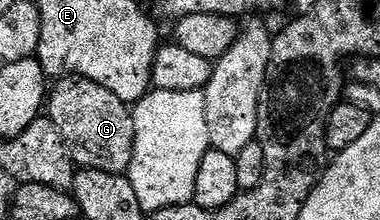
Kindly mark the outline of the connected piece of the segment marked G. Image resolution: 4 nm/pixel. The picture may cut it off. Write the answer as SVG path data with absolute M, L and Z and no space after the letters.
M63 77L52 86L47 97L47 116L59 127L59 135L63 135L63 143L74 166L108 173L128 174L131 159L135 151L135 123L130 106L119 95L111 95L107 87L99 87L86 77Z

